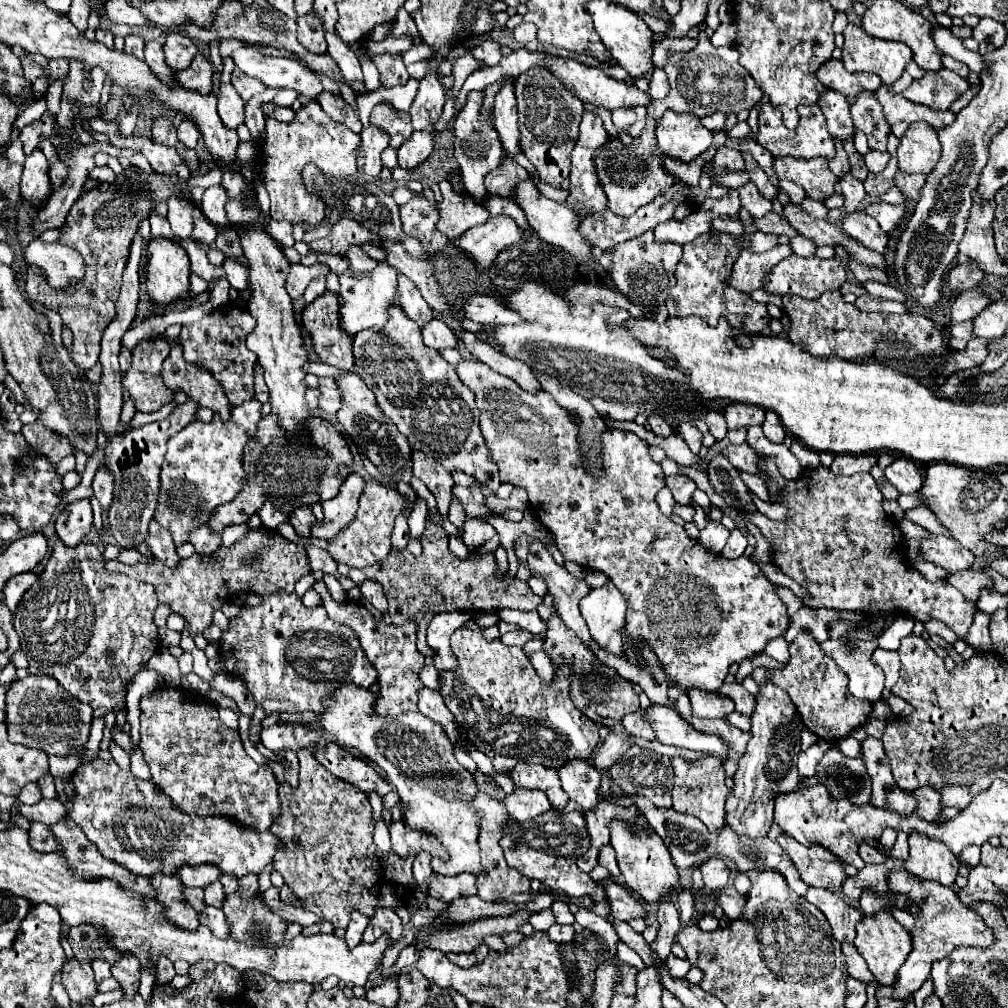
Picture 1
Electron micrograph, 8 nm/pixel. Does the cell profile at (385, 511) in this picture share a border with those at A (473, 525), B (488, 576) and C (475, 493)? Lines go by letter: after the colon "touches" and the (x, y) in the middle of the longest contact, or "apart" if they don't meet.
A: apart
B: touches (375, 564)
C: apart

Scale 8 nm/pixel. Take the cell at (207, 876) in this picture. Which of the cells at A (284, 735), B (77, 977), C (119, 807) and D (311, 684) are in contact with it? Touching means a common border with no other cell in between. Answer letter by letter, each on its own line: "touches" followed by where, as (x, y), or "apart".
A: apart
B: apart
C: touches (199, 864)
D: apart

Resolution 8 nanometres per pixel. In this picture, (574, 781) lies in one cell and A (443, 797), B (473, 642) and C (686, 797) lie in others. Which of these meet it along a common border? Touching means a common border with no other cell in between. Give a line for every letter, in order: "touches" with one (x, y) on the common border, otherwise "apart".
A: apart
B: touches (572, 759)
C: apart

